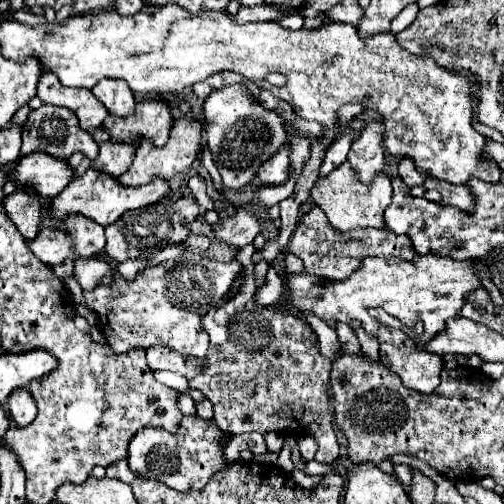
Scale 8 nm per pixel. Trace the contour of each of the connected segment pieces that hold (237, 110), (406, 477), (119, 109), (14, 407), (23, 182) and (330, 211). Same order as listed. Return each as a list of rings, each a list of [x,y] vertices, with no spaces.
[[[241,84],[215,90],[205,100],[203,128],[225,188],[243,188],[249,184],[255,178],[255,172],[287,142],[283,118],[275,112],[263,110],[259,104],[253,104],[249,90]]]
[[[397,464],[397,466],[395,466],[397,480],[403,484],[405,490],[409,490],[411,484],[413,484],[413,480],[411,480],[411,478],[413,478],[413,472],[415,472],[415,468],[409,466],[409,464]]]
[[[101,80],[93,90],[95,98],[105,104],[111,116],[133,116],[135,114],[135,96],[123,84],[123,80]]]
[[[27,388],[15,390],[9,396],[7,406],[9,406],[9,414],[11,414],[11,420],[15,426],[27,426],[37,416],[37,406],[35,406],[31,394],[27,392]]]
[[[33,152],[17,160],[15,168],[11,170],[11,178],[23,188],[33,188],[45,198],[55,198],[73,178],[71,168],[67,166],[69,164],[63,160],[43,152]]]
[[[343,162],[329,176],[315,182],[315,186],[311,190],[311,200],[325,212],[331,226],[337,228],[339,232],[349,232],[353,228],[379,228],[379,230],[385,230],[383,212],[393,200],[393,188],[391,188],[391,180],[383,172],[373,180],[371,186],[361,184],[355,178],[353,168]]]

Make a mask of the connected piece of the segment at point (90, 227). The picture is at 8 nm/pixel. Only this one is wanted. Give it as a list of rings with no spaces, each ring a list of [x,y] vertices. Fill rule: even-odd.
[[[69,216],[65,220],[65,228],[73,238],[75,258],[99,256],[103,252],[105,234],[103,234],[103,226],[99,226],[97,222],[83,216]]]

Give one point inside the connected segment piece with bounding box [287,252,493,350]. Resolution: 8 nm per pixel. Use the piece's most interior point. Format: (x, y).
(430, 288)

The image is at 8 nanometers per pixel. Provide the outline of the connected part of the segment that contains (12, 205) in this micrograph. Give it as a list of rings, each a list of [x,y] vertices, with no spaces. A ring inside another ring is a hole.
[[[17,190],[3,198],[3,208],[23,238],[35,238],[41,228],[41,202],[37,194]]]

